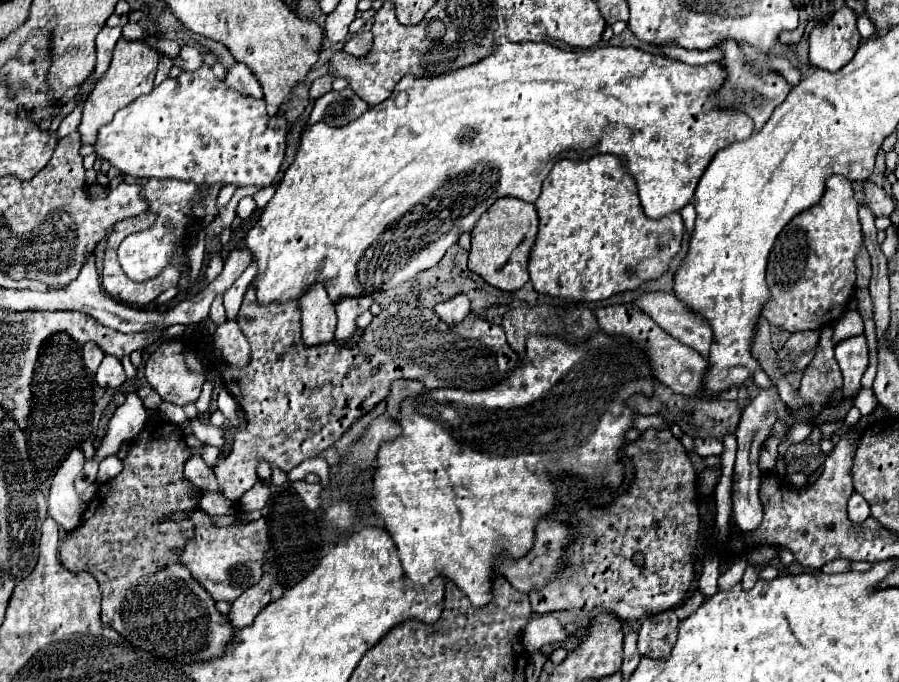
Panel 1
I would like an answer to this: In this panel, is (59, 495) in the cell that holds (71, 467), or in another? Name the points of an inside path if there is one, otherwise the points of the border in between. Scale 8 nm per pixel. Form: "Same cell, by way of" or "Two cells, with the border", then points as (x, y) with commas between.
Same cell, by way of (64, 481)

